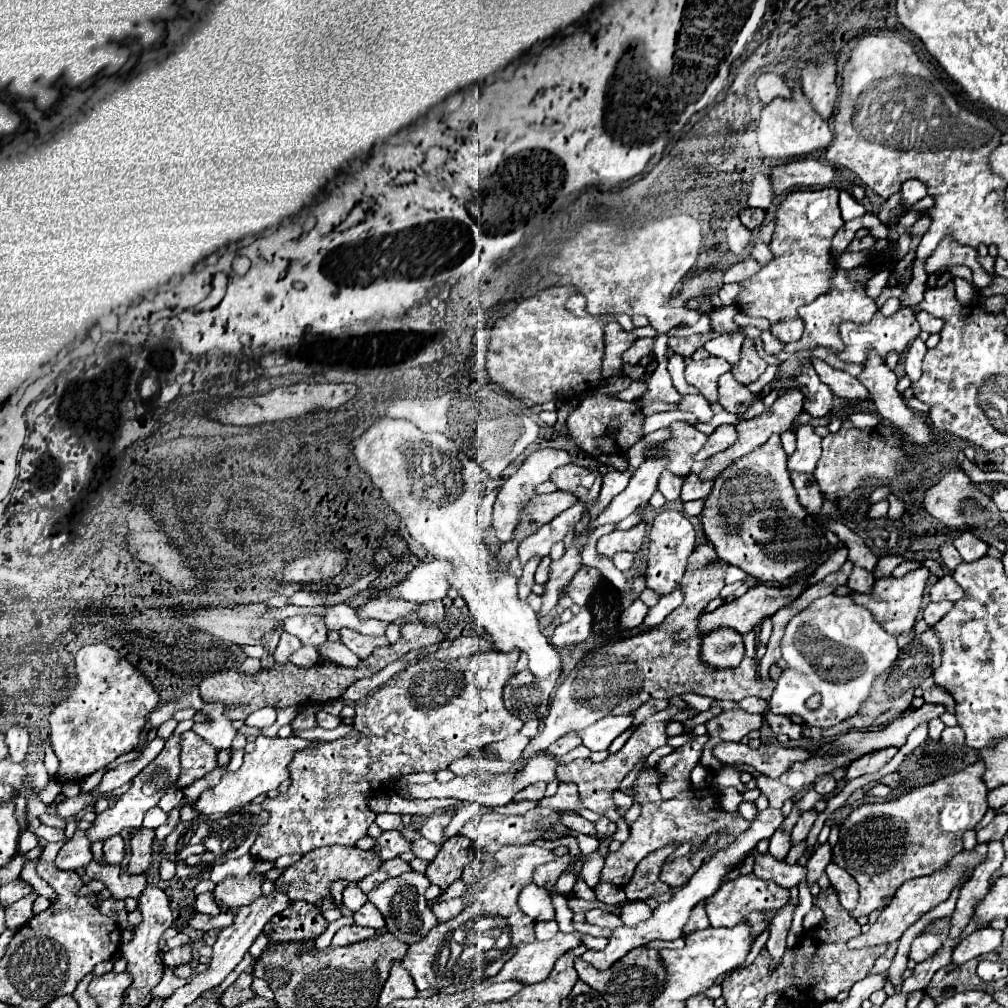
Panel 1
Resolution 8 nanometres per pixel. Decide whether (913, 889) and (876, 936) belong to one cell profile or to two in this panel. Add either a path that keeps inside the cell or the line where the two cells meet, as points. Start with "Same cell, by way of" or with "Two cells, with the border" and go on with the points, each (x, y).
Same cell, by way of (898, 917)

